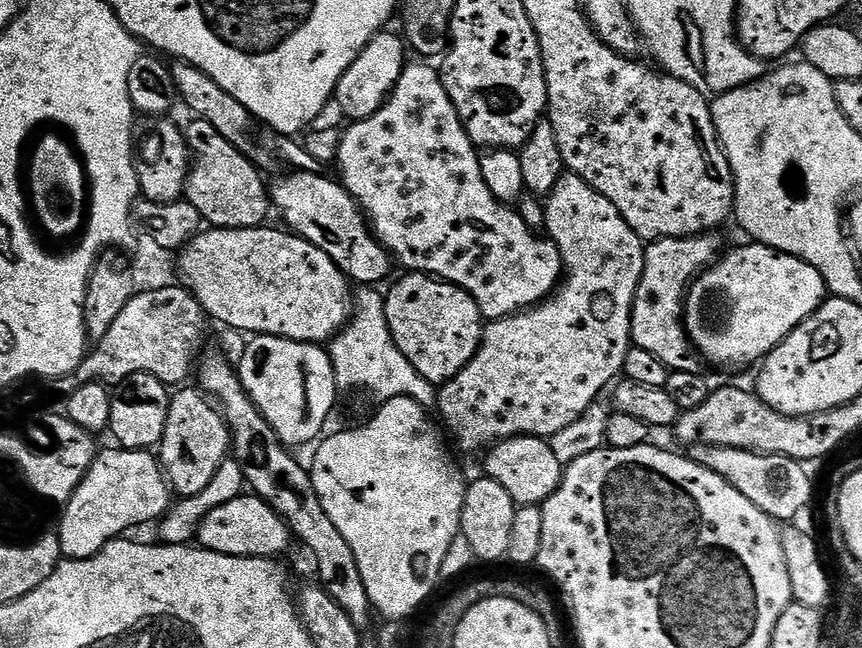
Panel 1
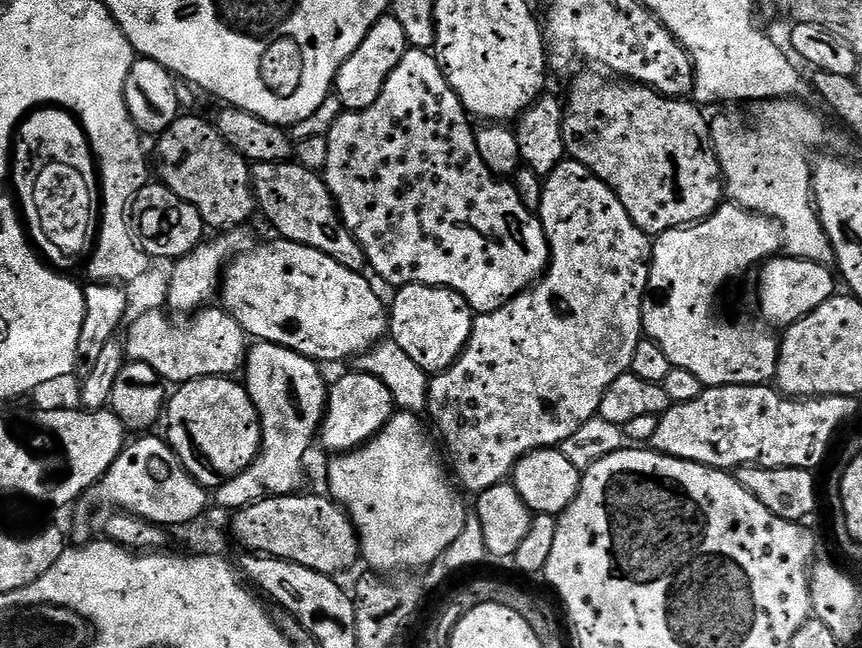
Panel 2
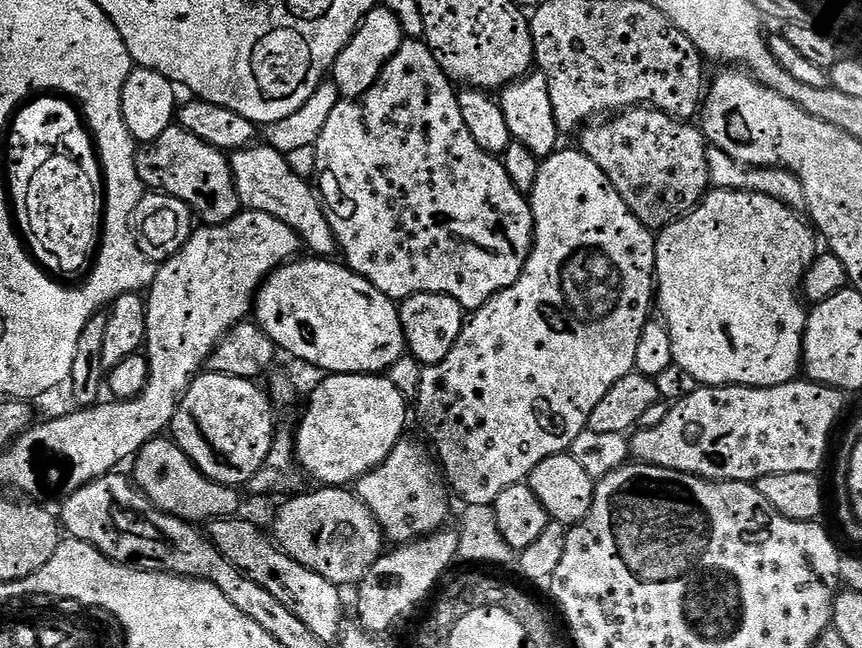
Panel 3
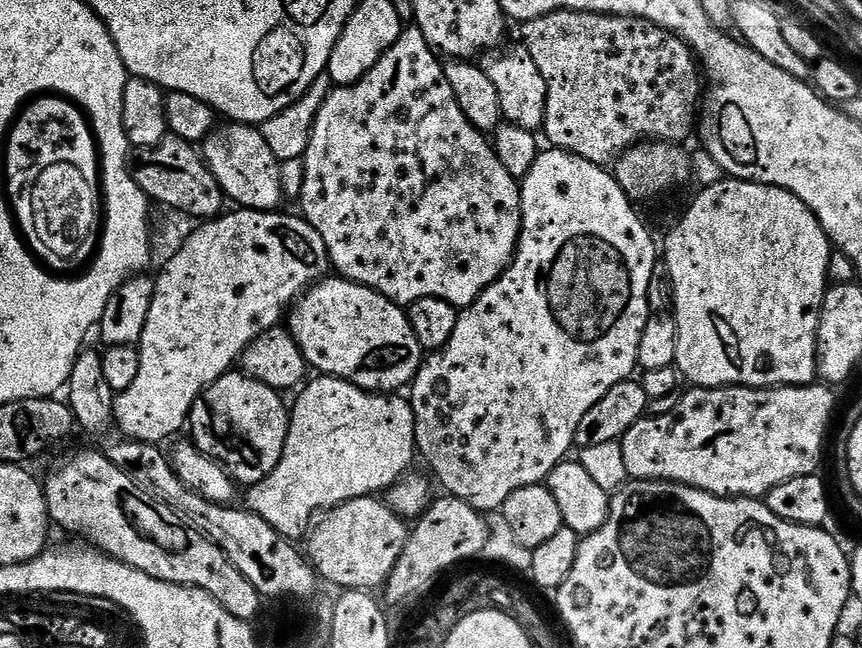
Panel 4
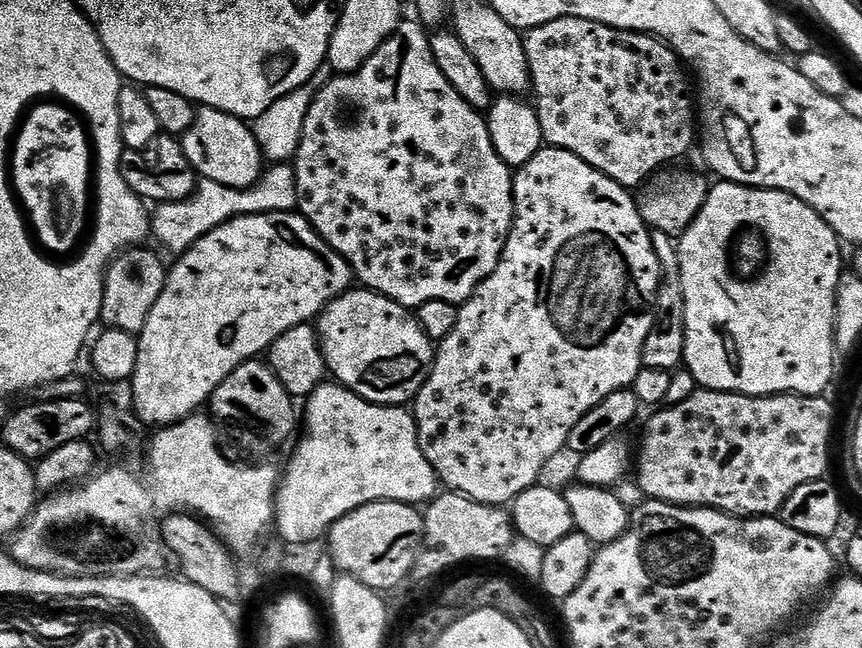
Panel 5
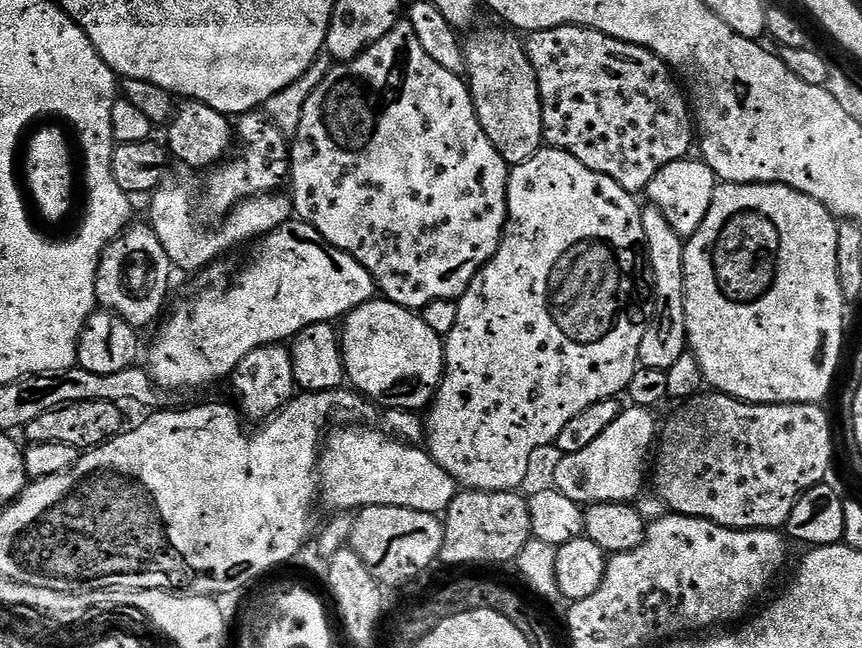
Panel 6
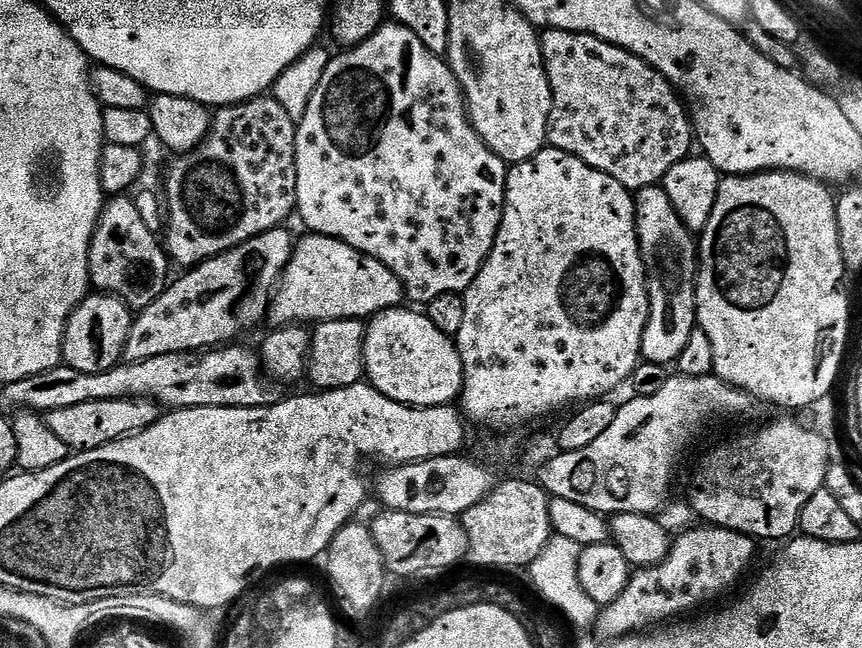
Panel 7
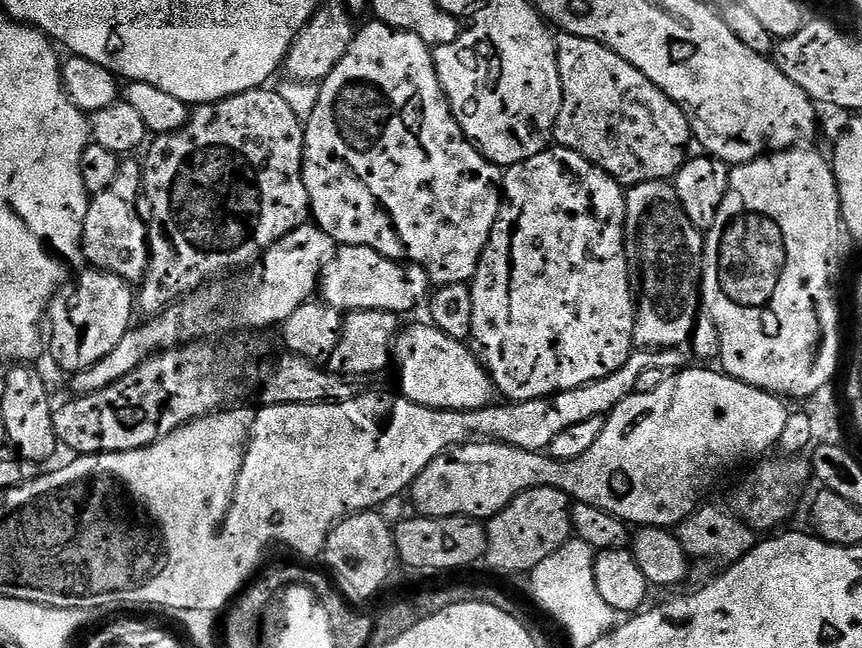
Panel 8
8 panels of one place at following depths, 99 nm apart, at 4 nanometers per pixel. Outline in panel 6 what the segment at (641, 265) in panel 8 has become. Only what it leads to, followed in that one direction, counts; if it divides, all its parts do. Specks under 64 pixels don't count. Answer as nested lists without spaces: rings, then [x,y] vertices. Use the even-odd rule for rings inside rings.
[[[648,206],[641,211],[644,244],[648,248],[648,266],[654,285],[656,315],[642,338],[640,347],[640,367],[663,368],[674,366],[677,358],[688,348],[686,330],[686,306],[684,305],[684,245],[685,241],[674,232],[662,211]]]

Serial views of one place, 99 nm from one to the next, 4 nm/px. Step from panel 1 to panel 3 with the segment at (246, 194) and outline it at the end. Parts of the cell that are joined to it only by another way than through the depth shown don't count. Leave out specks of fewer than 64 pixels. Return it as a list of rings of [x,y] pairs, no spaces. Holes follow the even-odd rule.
[[[179,126],[167,128],[161,136],[154,138],[154,142],[143,145],[136,153],[136,169],[145,189],[159,190],[161,193],[180,199],[192,211],[193,217],[205,225],[230,222],[242,210],[238,190],[234,186],[229,157]]]

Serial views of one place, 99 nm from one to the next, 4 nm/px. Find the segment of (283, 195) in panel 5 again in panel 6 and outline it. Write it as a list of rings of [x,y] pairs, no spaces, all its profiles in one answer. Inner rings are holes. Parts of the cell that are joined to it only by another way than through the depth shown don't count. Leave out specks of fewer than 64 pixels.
[[[165,182],[151,193],[149,200],[152,201],[148,204],[146,220],[158,242],[162,242],[162,250],[166,250],[173,269],[179,271],[181,268],[184,272],[200,272],[207,264],[214,263],[219,256],[226,255],[231,248],[236,248],[247,240],[254,242],[267,236],[294,216],[291,195],[277,190],[264,196],[251,196],[248,200],[243,200],[223,217],[220,223],[224,224],[207,232],[204,228],[196,228],[197,209],[194,207],[193,193],[191,196],[184,184],[172,183]]]

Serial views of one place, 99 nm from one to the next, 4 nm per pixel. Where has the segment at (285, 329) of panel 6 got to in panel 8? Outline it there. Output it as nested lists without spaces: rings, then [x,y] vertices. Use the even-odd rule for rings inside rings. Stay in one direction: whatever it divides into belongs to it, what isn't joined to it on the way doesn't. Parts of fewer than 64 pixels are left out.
[[[349,244],[337,247],[331,260],[320,269],[320,279],[318,281],[319,299],[331,308],[336,308],[341,314],[357,312],[358,310],[382,310],[383,312],[405,314],[404,312],[414,311],[420,303],[421,307],[425,303],[429,292],[430,281],[426,270],[422,270],[422,266],[391,260],[366,246],[350,246]]]

